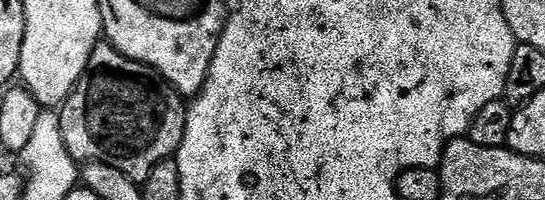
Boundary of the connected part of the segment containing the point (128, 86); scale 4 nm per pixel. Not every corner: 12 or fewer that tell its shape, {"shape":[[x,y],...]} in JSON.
{"shape":[[101,43],[59,110],[77,163],[142,183],[180,148],[189,106]]}

